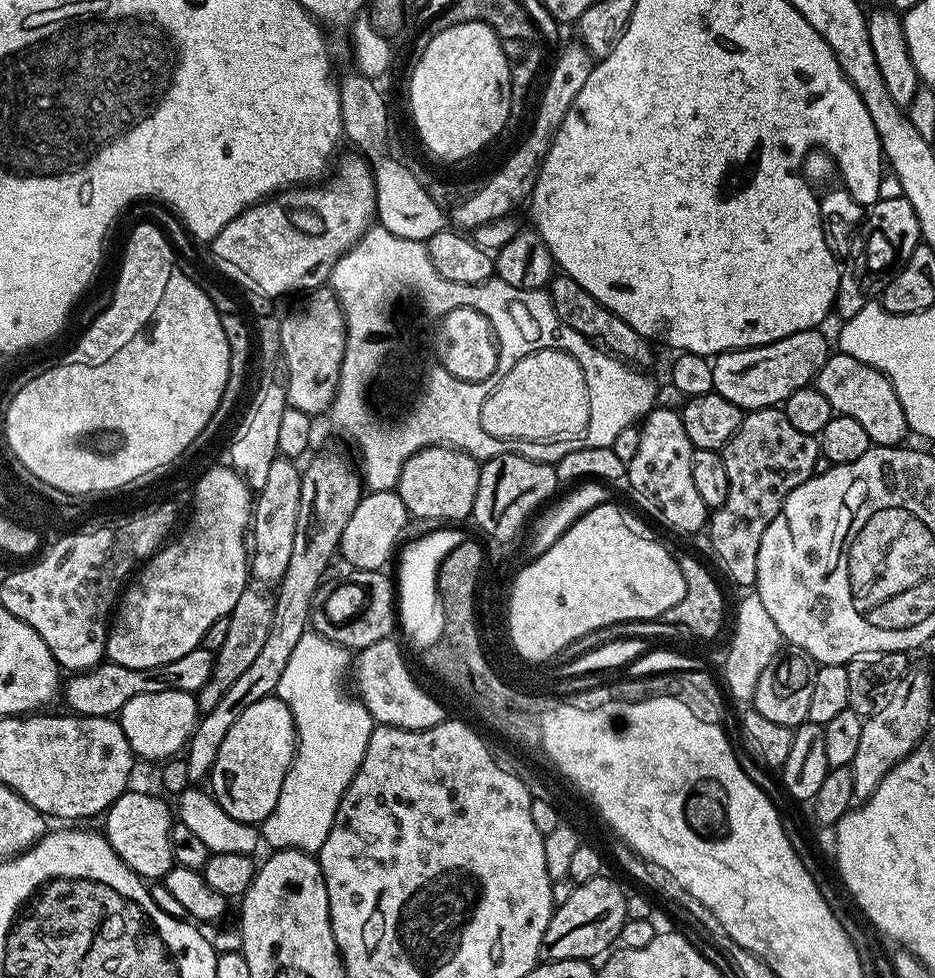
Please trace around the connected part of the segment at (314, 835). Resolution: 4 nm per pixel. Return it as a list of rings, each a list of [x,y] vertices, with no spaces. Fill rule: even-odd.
[[[309,630],[302,634],[302,638],[298,638],[298,646],[294,646],[294,651],[290,653],[290,662],[286,662],[286,671],[282,674],[282,678],[278,678],[275,695],[279,696],[282,702],[286,702],[294,718],[296,753],[290,770],[282,782],[282,794],[278,794],[274,810],[262,825],[262,840],[265,845],[269,844],[269,849],[296,848],[309,854],[319,853],[321,846],[326,842],[326,834],[330,834],[330,826],[334,822],[334,814],[338,810],[340,799],[362,766],[362,758],[370,742],[374,721],[359,699],[351,695],[348,697],[344,693],[343,680],[347,672],[349,675],[349,649]]]

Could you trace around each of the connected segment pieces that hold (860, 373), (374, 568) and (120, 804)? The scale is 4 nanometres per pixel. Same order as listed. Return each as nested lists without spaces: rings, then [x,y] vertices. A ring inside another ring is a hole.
[[[833,351],[829,355],[826,366],[816,375],[814,386],[830,402],[833,413],[854,418],[854,422],[862,425],[862,430],[872,439],[873,445],[882,448],[894,448],[905,443],[904,435],[909,435],[910,429],[906,422],[906,414],[902,414],[902,402],[898,402],[898,394],[894,386],[878,370],[866,366],[866,362],[858,362],[858,358],[850,358],[845,352]]]
[[[395,490],[383,492],[369,491],[361,495],[358,506],[346,522],[346,530],[342,530],[340,539],[339,555],[344,556],[348,564],[353,564],[353,569],[361,572],[378,572],[385,567],[384,563],[393,556],[401,543],[403,527],[406,526],[410,513],[407,506],[402,502],[400,493]],[[396,543],[398,545],[396,546]]]
[[[123,792],[103,813],[102,834],[110,842],[120,860],[126,862],[130,870],[148,882],[163,881],[164,875],[174,867],[170,834],[174,823],[174,812],[160,796],[148,793]]]

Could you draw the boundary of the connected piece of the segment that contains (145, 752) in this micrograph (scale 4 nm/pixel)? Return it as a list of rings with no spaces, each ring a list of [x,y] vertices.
[[[158,690],[158,694],[138,694],[138,698],[130,698],[130,702],[122,706],[118,719],[126,734],[126,742],[130,742],[133,753],[141,761],[167,762],[188,747],[188,740],[198,723],[198,700],[193,693],[182,690]]]

